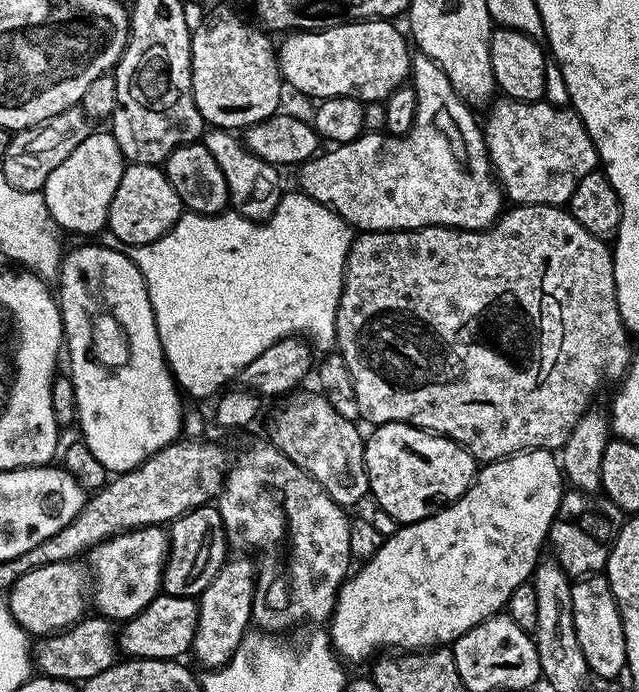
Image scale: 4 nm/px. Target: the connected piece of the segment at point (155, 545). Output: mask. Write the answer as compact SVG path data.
M163 527L138 528L130 532L124 532L120 536L111 536L103 540L87 553L86 560L92 563L96 571L96 580L104 588L112 592L100 592L96 596L96 604L101 613L113 622L127 622L144 609L151 600L162 592L162 577L164 574L164 562L168 559L169 533Z

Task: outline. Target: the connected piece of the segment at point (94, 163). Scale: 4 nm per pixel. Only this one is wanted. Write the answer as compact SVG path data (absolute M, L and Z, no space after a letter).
M92 130L84 141L60 166L51 171L42 189L42 195L54 222L65 233L77 232L84 238L92 238L95 232L104 232L108 226L110 202L122 182L126 161L111 131Z

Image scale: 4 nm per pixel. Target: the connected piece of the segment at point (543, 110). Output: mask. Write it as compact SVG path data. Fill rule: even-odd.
M500 98L488 110L488 121L482 124L484 144L488 148L494 175L513 205L567 205L574 194L574 186L578 186L586 174L597 171L594 142L579 116L567 107Z

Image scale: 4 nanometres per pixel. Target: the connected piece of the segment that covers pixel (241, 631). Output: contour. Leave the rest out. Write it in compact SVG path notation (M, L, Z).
M221 568L214 582L210 582L210 586L206 586L206 590L198 597L198 622L190 652L196 655L197 662L204 670L215 670L224 665L236 653L253 623L253 573L251 576L248 572L231 572L230 568Z

